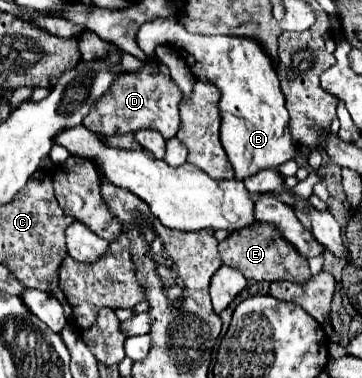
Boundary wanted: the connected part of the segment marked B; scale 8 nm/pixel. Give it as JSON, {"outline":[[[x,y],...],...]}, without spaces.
{"outline":[[[167,16],[145,22],[139,28],[137,44],[147,54],[147,60],[153,60],[157,44],[175,48],[185,62],[191,64],[197,80],[211,82],[221,90],[221,144],[235,170],[235,178],[243,180],[261,168],[277,168],[285,160],[297,156],[297,146],[287,128],[289,114],[279,88],[273,58],[261,42],[245,36],[189,34],[177,16]]]}

